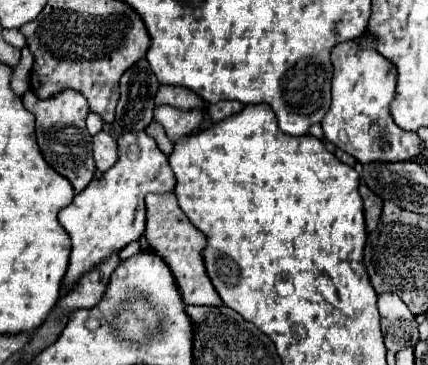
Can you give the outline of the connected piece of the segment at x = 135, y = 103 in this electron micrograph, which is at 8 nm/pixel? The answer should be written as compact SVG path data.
M142 58L120 78L120 100L116 108L116 120L112 130L116 134L142 132L152 120L154 96L158 90L158 80L150 70L150 64Z

